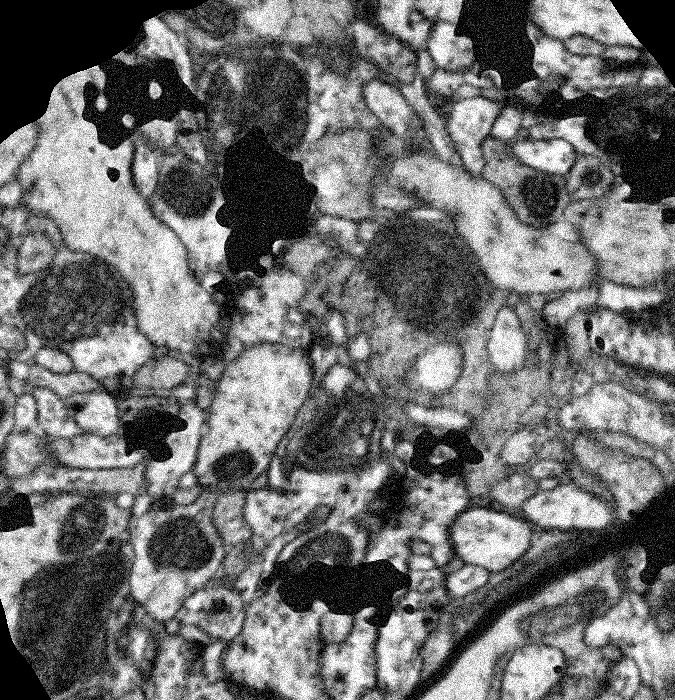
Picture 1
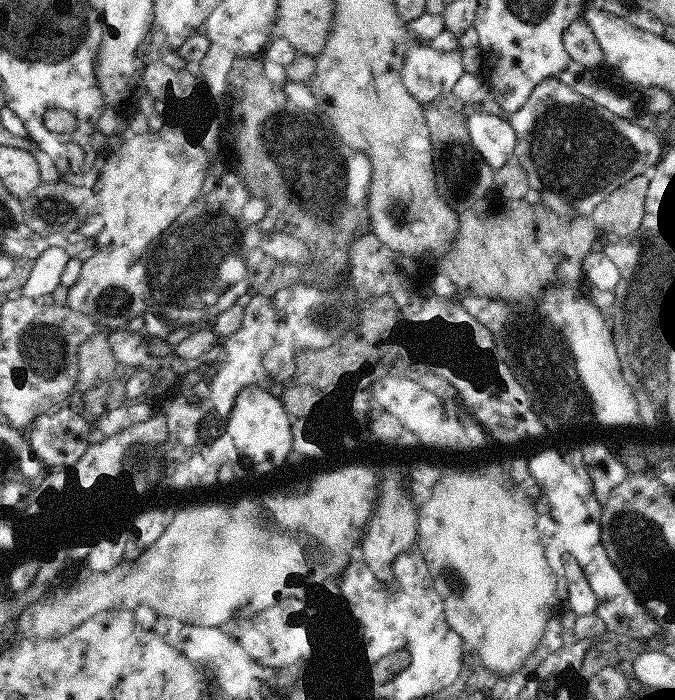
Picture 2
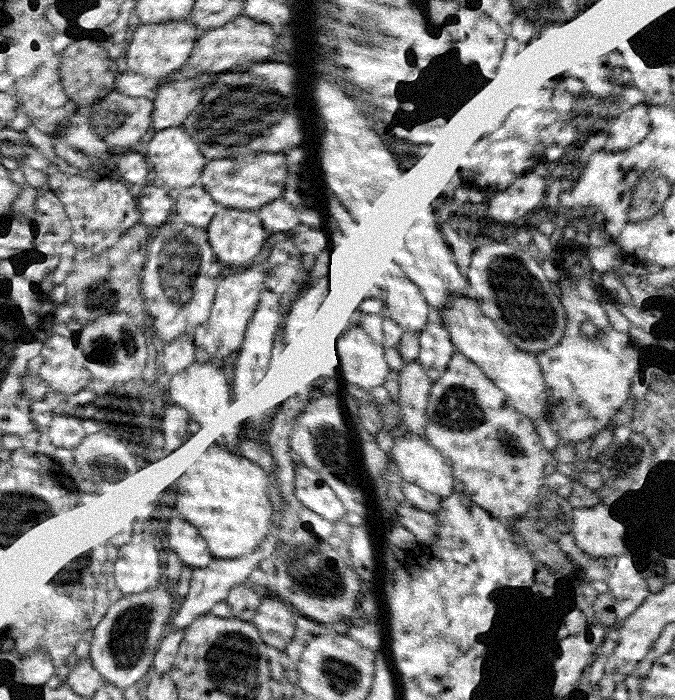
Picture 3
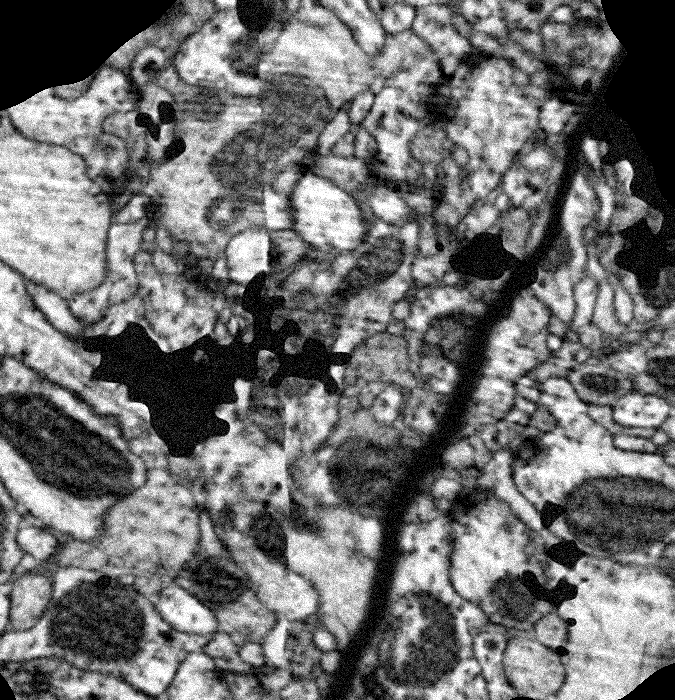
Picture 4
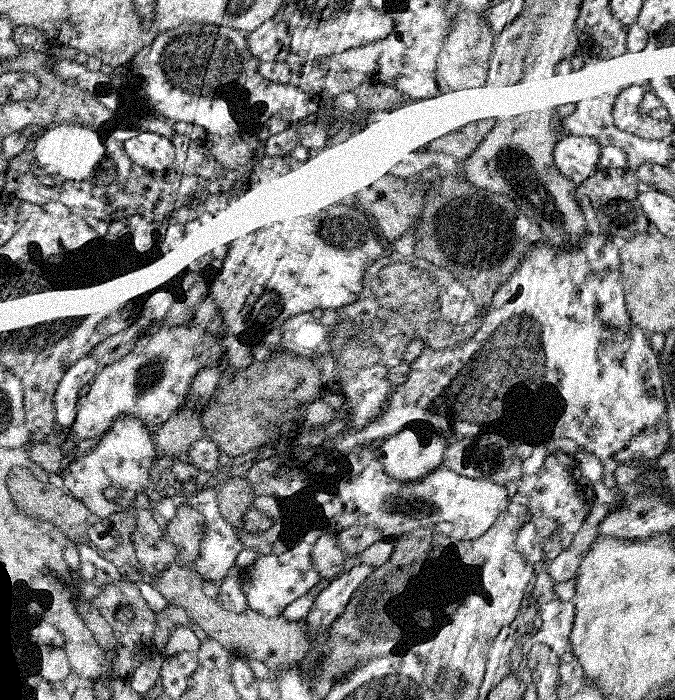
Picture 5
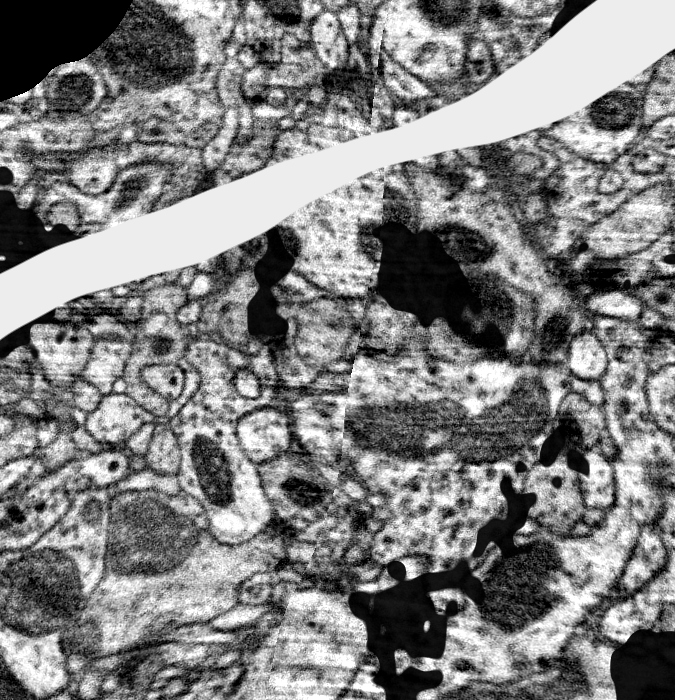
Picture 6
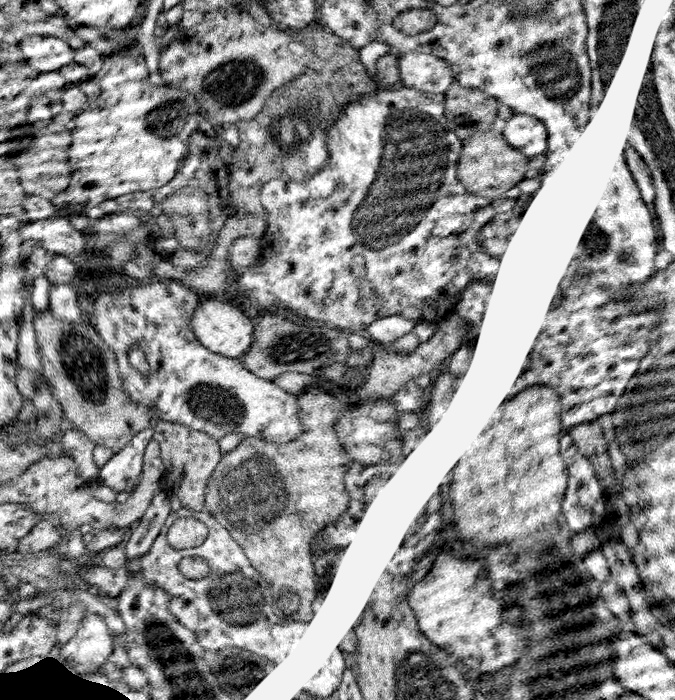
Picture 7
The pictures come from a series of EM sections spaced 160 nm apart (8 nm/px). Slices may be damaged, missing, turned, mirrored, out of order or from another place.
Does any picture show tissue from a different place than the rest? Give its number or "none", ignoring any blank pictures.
3

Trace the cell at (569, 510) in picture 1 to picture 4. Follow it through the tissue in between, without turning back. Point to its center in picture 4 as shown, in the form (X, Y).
(251, 254)

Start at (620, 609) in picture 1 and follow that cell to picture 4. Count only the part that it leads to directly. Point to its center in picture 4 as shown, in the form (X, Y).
(36, 113)

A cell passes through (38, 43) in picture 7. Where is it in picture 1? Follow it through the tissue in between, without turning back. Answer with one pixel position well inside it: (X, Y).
(94, 410)

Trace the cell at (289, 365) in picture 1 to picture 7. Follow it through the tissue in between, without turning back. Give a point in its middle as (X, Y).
(130, 140)

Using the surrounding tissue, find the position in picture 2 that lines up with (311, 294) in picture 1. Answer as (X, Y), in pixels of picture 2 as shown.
(240, 109)

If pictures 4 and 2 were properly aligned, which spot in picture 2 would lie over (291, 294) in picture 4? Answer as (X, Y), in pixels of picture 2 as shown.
(306, 351)

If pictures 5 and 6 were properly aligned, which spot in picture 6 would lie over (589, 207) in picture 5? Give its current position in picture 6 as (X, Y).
(558, 415)

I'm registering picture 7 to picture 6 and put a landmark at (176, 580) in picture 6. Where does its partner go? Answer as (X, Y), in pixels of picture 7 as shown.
(298, 503)

